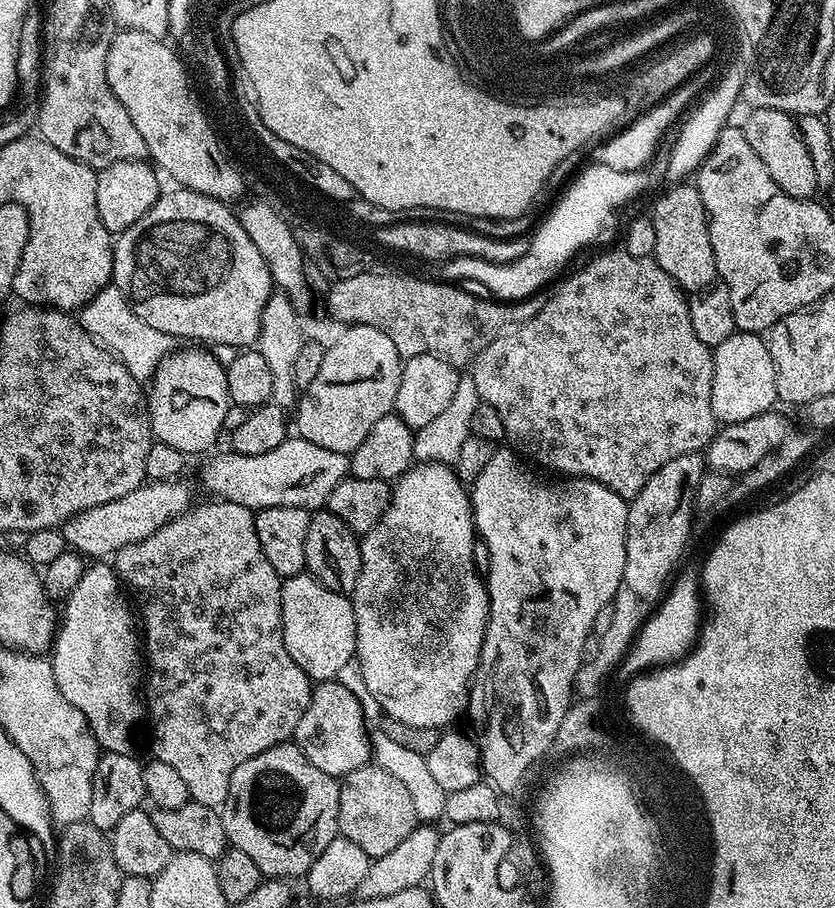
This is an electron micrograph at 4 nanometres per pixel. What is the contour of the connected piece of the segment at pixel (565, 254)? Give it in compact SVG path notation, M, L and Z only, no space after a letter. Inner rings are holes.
M661 146L657 148L650 163L638 170L610 170L610 166L605 164L589 163L583 170L577 171L574 179L567 185L568 197L561 204L554 205L552 213L545 218L544 225L535 229L537 232L531 237L526 254L508 264L491 264L468 256L447 259L442 264L445 274L448 275L445 277L452 282L473 280L474 283L489 288L492 291L489 293L501 302L515 302L533 296L557 279L556 271L579 248L586 247L607 226L608 219L623 204L628 204L635 196L642 195L651 184L660 184L664 178L666 180L669 175L668 155L669 149Z

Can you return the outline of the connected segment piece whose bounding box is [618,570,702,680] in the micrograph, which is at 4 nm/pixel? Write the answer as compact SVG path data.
M690 570L679 571L658 607L660 608L655 616L651 615L645 621L636 643L619 665L618 674L620 672L625 680L633 679L648 669L673 663L693 647L702 624L702 588L699 575Z

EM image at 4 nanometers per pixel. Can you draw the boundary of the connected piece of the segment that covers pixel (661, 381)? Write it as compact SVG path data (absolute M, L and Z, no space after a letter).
M623 250L604 252L594 257L585 268L578 269L569 280L562 280L555 285L550 302L546 302L546 306L542 306L542 310L538 310L530 322L517 324L494 338L494 342L490 342L490 346L486 346L486 350L476 356L470 365L470 375L478 388L481 401L498 410L507 443L521 457L527 458L533 465L541 464L536 466L549 468L552 471L549 473L564 478L585 476L588 480L602 482L602 486L614 490L614 494L631 502L642 486L646 486L646 482L650 482L650 478L654 478L654 474L666 466L666 462L674 462L674 458L682 458L682 454L699 453L707 449L708 443L716 435L718 421L710 402L714 378L713 349L704 345L698 339L698 334L694 334L694 326L690 326L688 296L684 289L672 281L670 274L666 274L666 270L662 270L655 259L634 258L634 254Z

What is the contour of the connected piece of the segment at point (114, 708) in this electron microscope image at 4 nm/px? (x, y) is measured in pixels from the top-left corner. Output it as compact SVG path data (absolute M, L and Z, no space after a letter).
M89 563L78 586L74 586L74 594L63 601L62 615L50 649L58 690L62 690L66 702L70 702L84 715L88 729L92 731L92 736L101 749L114 754L139 753L140 743L143 740L145 743L146 740L146 700L142 695L142 676L140 680L142 640L138 635L138 620L134 615L133 605L131 608L127 599L129 597L111 563Z

